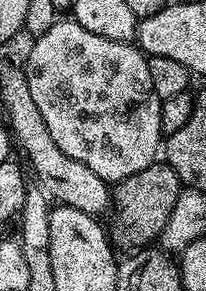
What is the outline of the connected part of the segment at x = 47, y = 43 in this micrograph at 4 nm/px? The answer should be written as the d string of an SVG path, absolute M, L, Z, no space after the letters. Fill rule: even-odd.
M57 20L48 32L36 36L28 50L28 59L22 62L24 75L30 84L30 97L34 99L38 112L42 112L42 120L46 120L46 129L50 131L54 144L58 144L70 160L94 168L105 182L115 184L157 161L162 150L162 100L158 92L154 92L148 58L139 45L94 36L94 32L86 32L82 24L67 21Z

